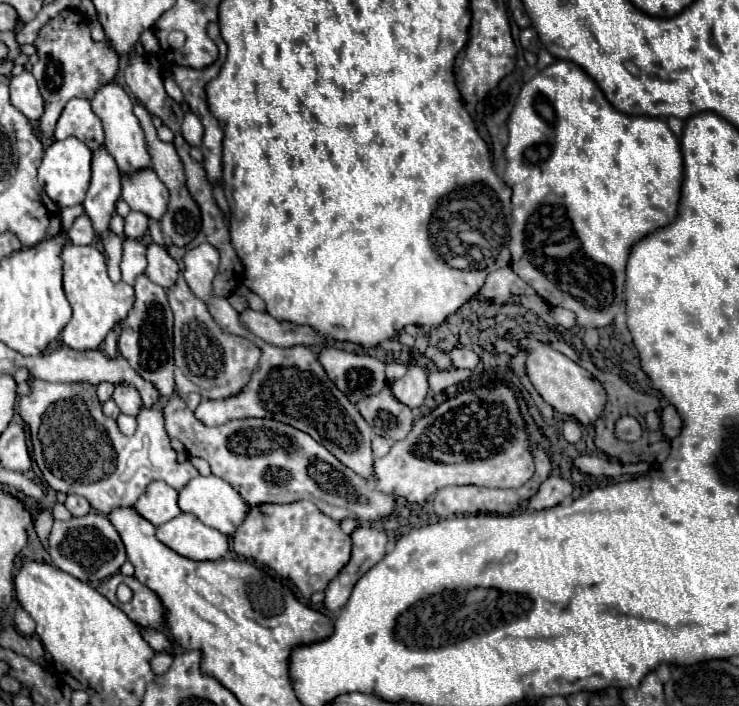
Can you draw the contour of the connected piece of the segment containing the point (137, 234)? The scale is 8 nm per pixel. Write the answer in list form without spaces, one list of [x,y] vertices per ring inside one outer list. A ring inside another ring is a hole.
[[[130,212],[126,216],[126,226],[124,226],[124,238],[126,240],[138,240],[146,234],[148,230],[148,216],[142,212]]]

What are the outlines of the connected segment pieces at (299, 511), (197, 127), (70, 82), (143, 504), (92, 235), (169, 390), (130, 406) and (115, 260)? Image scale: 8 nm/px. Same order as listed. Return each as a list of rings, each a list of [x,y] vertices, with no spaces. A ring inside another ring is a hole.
[[[300,500],[300,502],[292,502],[292,504],[260,504],[260,506],[250,508],[244,522],[240,524],[236,534],[232,536],[232,546],[238,556],[250,558],[250,560],[260,562],[264,566],[270,566],[280,576],[290,578],[298,586],[298,590],[306,598],[310,598],[312,592],[324,590],[328,586],[328,582],[348,564],[352,538],[342,532],[338,520],[320,512],[314,502]]]
[[[188,112],[186,118],[184,118],[182,134],[184,134],[184,138],[186,138],[186,142],[188,142],[190,146],[200,146],[200,144],[202,144],[204,128],[202,128],[202,122],[198,120],[198,116],[194,116],[192,112]]]
[[[74,8],[62,10],[58,16],[50,18],[38,32],[34,40],[38,62],[32,66],[32,76],[38,82],[40,94],[44,96],[44,116],[40,118],[40,130],[46,136],[52,136],[56,120],[68,100],[84,96],[92,100],[98,88],[112,82],[118,72],[118,54],[108,48],[108,42],[92,42],[88,20]]]
[[[156,480],[138,498],[134,508],[148,522],[152,522],[154,526],[160,526],[160,524],[172,520],[174,516],[178,516],[182,512],[176,504],[176,498],[178,498],[178,492],[174,488],[170,488],[168,484]]]
[[[86,214],[78,216],[72,224],[72,228],[68,230],[68,236],[72,240],[72,244],[80,244],[80,246],[86,246],[86,244],[92,244],[96,240],[96,232],[92,228],[92,222]]]
[[[144,274],[138,276],[136,284],[136,302],[128,316],[120,322],[122,332],[118,338],[120,354],[130,362],[130,366],[146,380],[150,380],[162,396],[174,394],[174,358],[172,358],[172,310],[166,298],[166,290],[158,284],[152,284]]]
[[[116,386],[114,394],[112,394],[112,400],[118,404],[118,408],[124,414],[130,414],[130,416],[136,416],[136,412],[142,406],[140,394],[132,386]]]
[[[112,232],[104,240],[104,250],[106,250],[106,266],[108,266],[108,276],[112,282],[120,282],[120,256],[122,256],[122,238],[114,236]]]

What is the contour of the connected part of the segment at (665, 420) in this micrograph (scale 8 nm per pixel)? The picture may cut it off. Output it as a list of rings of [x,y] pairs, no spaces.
[[[668,404],[668,406],[662,410],[662,432],[664,432],[664,436],[674,438],[674,436],[680,434],[680,428],[682,428],[682,420],[680,420],[678,412],[676,412],[674,406]]]

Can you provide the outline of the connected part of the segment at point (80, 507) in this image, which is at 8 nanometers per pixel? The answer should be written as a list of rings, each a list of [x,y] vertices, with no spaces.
[[[68,496],[64,506],[72,512],[72,516],[86,516],[90,512],[90,504],[82,496]]]

